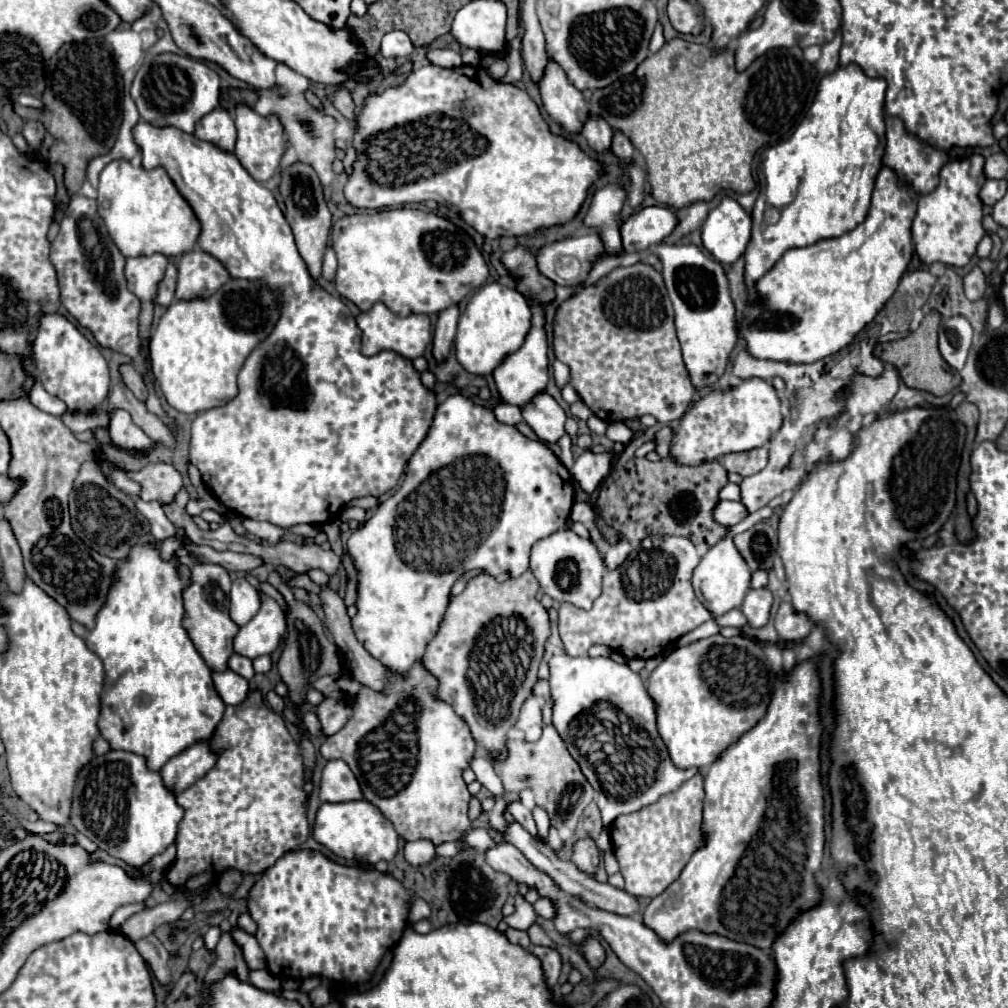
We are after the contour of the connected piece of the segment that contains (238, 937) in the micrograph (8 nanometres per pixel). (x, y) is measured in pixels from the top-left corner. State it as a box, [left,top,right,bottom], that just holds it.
[231,927,265,969]

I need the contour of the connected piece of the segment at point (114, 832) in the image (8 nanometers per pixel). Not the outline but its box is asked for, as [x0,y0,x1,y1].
[71,751,183,869]

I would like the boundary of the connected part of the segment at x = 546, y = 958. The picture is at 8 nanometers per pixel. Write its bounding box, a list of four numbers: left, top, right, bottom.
[529,945,563,987]

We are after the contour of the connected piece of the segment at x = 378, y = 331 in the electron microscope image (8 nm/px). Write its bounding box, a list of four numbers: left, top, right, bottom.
[357,303,433,359]

